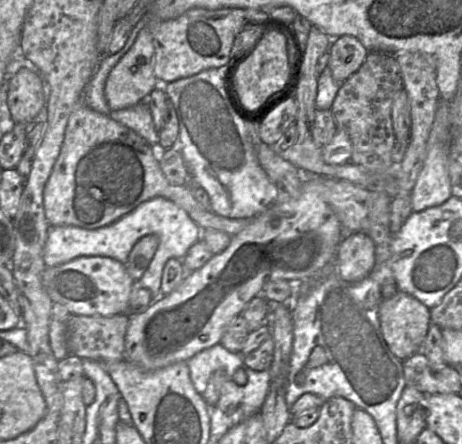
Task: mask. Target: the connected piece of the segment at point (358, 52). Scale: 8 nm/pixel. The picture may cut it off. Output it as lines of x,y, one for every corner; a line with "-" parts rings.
342,35
333,38
328,48
327,67
333,78
343,83
360,68
368,52
368,49
354,36

